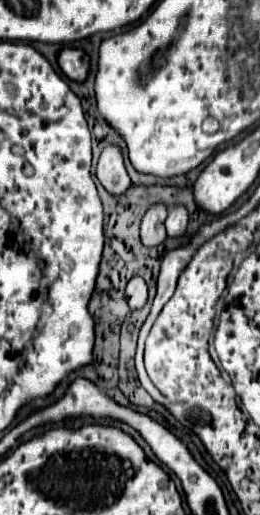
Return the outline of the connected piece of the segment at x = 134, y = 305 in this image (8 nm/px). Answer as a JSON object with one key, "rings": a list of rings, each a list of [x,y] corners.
{"rings":[[[134,276],[128,284],[126,284],[126,298],[128,298],[128,306],[130,310],[138,310],[146,304],[148,298],[148,288],[146,282],[140,276]]]}

